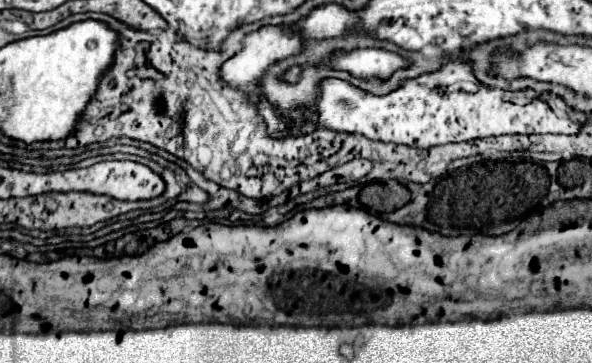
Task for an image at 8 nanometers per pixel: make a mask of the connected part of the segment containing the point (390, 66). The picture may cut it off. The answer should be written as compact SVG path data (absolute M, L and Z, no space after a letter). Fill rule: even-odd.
M366 48L366 50L354 50L348 54L332 56L332 66L340 70L348 70L352 76L358 78L372 78L372 76L390 78L394 70L408 66L408 62L394 52Z

